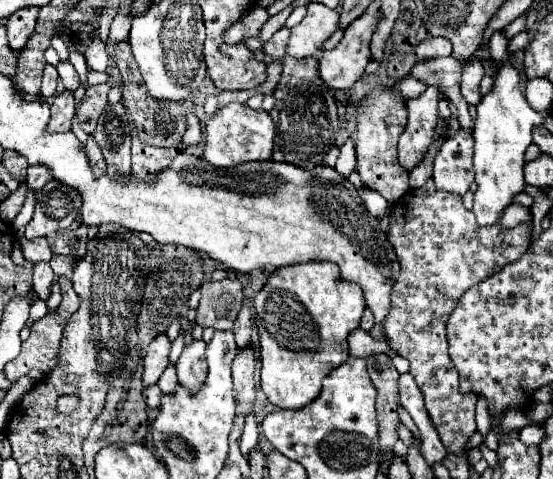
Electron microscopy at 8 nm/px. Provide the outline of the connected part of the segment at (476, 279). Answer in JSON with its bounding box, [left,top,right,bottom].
[383,189,531,455]

